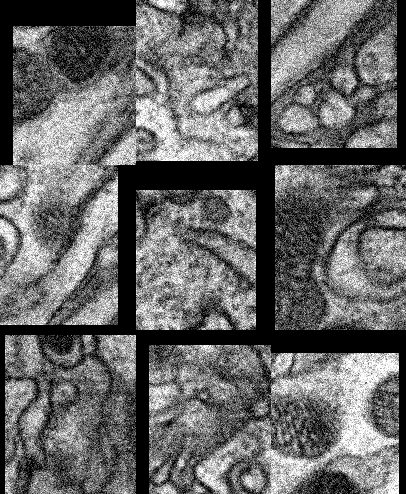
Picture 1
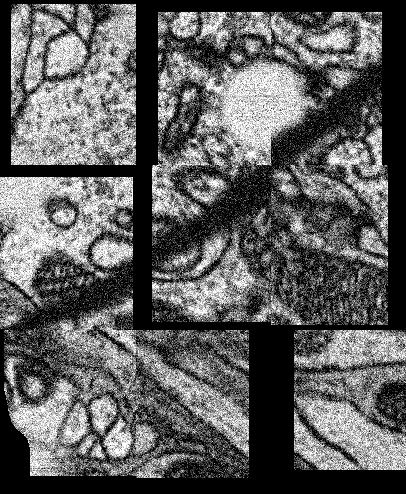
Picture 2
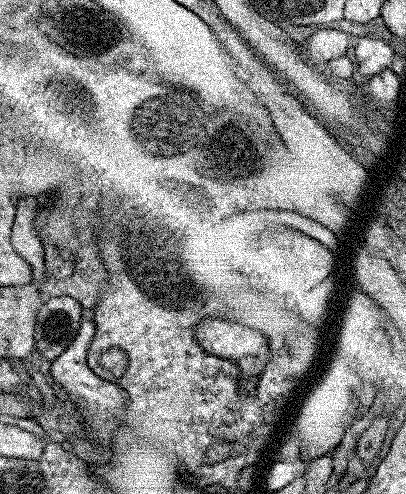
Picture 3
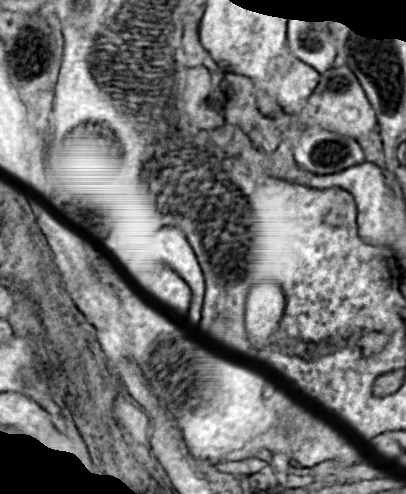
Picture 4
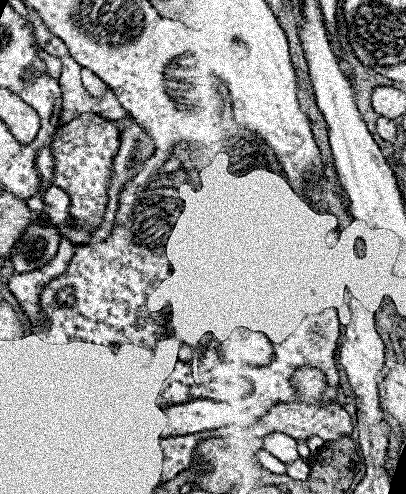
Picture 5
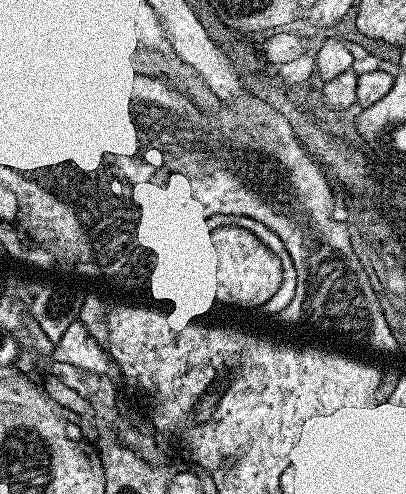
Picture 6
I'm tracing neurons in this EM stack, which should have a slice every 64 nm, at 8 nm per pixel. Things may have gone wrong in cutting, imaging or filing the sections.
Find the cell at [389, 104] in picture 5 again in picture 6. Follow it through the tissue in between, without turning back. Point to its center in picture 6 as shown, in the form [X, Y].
[282, 49]

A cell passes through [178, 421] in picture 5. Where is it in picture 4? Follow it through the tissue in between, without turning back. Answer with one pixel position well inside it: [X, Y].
[372, 342]

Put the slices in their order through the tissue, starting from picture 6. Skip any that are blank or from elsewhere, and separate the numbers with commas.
6, 2, 4, 3, 1, 5

